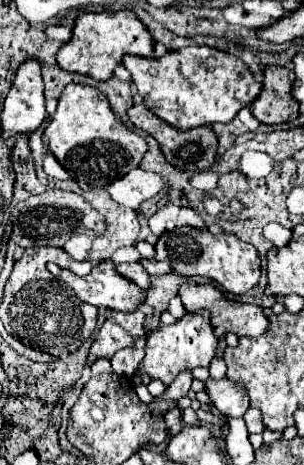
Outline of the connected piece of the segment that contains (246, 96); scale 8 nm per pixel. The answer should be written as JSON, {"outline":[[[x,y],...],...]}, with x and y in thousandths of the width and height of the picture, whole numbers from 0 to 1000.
{"outline":[[[674,97],[599,101],[546,114],[526,127],[414,118],[401,135],[428,153],[474,226],[579,277],[757,265],[783,239],[822,226],[855,200],[855,178],[783,123]]]}

